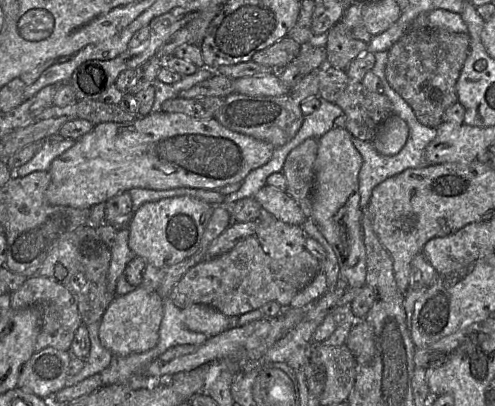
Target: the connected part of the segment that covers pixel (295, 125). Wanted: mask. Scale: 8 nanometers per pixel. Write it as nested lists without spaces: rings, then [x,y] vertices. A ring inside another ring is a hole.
[[[318,70],[304,76],[287,93],[280,96],[231,93],[224,98],[223,106],[214,117],[232,131],[267,142],[277,148],[285,145],[296,136],[304,120],[300,105],[304,100],[315,96],[319,96]]]

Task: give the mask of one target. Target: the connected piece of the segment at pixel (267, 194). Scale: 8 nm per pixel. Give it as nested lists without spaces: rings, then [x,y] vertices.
[[[267,184],[254,195],[254,199],[272,216],[288,224],[301,225],[306,219],[291,196]]]

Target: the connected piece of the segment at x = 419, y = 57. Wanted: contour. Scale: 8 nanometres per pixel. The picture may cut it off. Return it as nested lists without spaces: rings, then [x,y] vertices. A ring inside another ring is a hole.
[[[413,26],[388,50],[386,78],[390,86],[411,106],[422,125],[437,128],[443,122],[446,109],[458,101],[456,84],[469,49],[468,33]]]

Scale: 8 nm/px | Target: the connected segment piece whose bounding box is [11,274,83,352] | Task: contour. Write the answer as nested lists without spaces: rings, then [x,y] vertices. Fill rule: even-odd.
[[[35,274],[28,277],[20,288],[11,292],[12,309],[28,306],[39,306],[42,310],[41,329],[35,343],[35,352],[47,347],[70,351],[75,333],[83,323],[75,295],[59,282]]]

